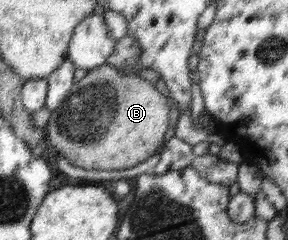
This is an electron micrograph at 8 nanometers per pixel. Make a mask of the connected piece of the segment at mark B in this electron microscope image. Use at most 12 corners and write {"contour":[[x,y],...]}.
{"contour":[[104,64],[46,138],[72,166],[132,168],[165,143],[170,103]]}

